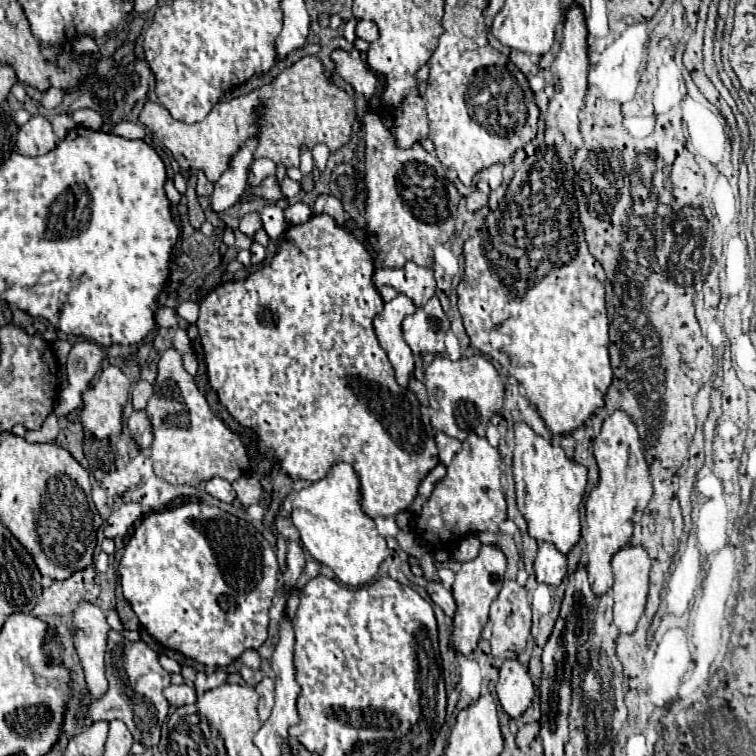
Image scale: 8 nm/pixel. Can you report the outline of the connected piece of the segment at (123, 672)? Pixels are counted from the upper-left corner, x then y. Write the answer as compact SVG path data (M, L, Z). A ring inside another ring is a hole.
M111 631L105 653L105 667L107 667L109 691L89 705L85 719L93 723L101 719L105 721L121 719L125 721L137 743L141 743L143 747L159 745L161 725L165 723L169 711L169 703L163 697L163 689L171 681L169 681L169 673L159 665L157 653L149 649L143 641L127 641L119 633Z

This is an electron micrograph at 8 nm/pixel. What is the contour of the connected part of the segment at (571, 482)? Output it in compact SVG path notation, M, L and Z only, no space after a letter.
M515 423L515 455L513 479L517 507L523 513L529 535L537 541L553 543L561 553L567 553L577 541L581 531L579 507L587 485L587 469L565 457L565 451L551 441L537 435L525 423Z

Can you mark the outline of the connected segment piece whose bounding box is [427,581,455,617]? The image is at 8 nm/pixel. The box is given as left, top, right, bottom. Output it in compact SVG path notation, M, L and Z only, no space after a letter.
M429 581L427 583L427 595L431 597L433 603L437 603L447 617L453 617L455 613L455 601L453 601L453 595L449 589L445 589L439 581Z

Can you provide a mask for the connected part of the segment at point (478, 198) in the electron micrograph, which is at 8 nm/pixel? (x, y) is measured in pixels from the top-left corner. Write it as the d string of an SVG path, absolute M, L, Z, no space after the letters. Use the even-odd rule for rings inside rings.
M479 181L475 191L467 197L467 209L469 211L477 211L479 207L483 207L488 202L490 187L485 181Z

